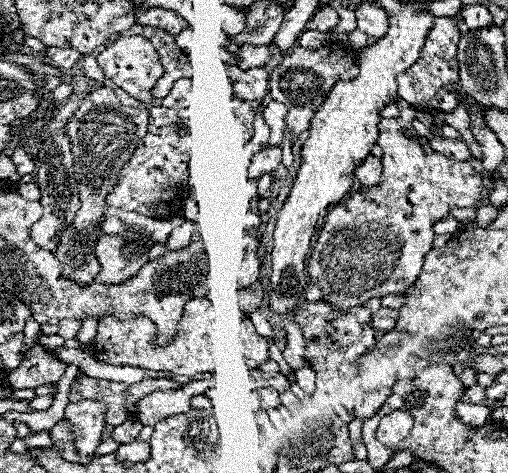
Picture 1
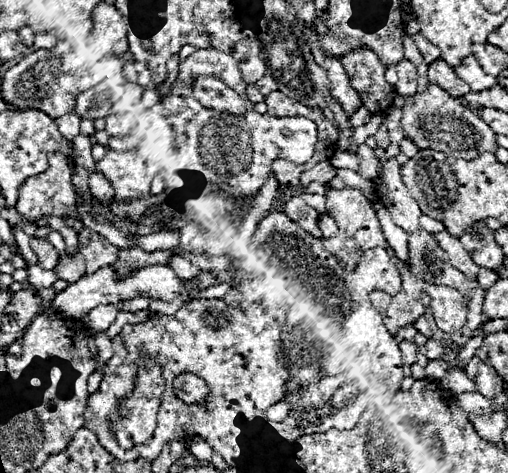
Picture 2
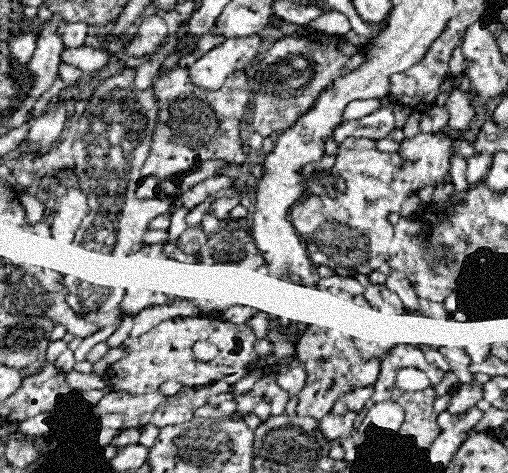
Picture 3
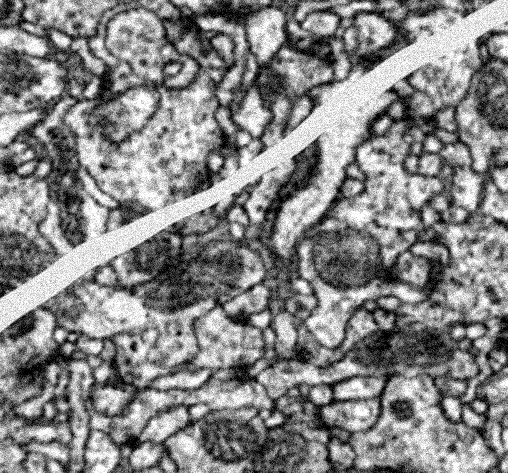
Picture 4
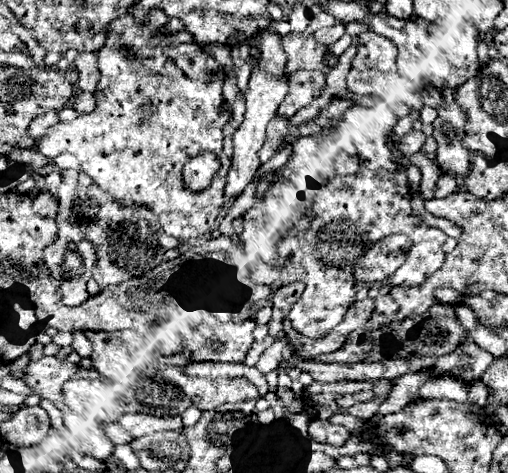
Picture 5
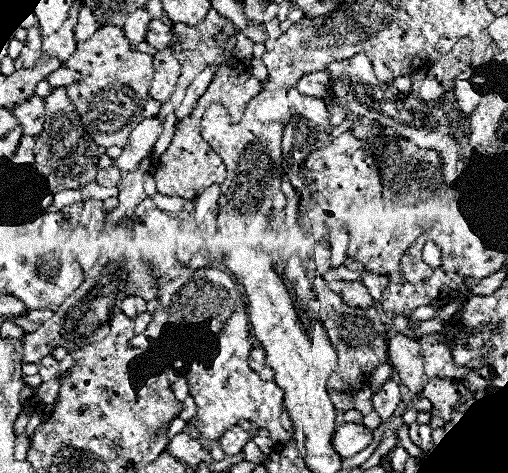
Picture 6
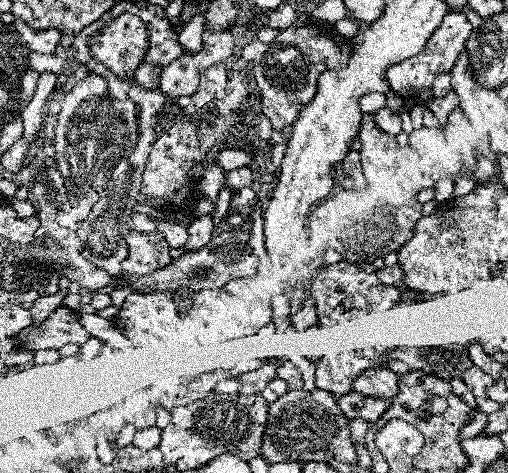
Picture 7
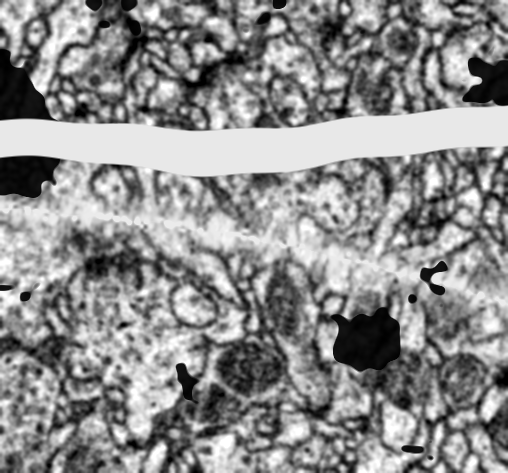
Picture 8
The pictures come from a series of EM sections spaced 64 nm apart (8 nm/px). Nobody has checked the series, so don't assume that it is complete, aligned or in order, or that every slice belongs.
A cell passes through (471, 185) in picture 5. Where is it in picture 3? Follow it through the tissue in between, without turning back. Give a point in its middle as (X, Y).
(507, 169)

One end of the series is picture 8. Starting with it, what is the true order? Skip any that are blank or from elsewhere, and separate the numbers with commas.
8, 5, 2, 4, 6, 1, 7, 3

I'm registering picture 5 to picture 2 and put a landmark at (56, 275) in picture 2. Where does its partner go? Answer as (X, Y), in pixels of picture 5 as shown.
(299, 34)

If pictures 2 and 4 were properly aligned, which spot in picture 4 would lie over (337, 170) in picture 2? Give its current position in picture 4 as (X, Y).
(280, 351)

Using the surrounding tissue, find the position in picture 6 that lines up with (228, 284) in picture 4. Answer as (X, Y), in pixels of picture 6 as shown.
(232, 202)

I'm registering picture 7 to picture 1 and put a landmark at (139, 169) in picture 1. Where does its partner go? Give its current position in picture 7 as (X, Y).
(156, 161)

